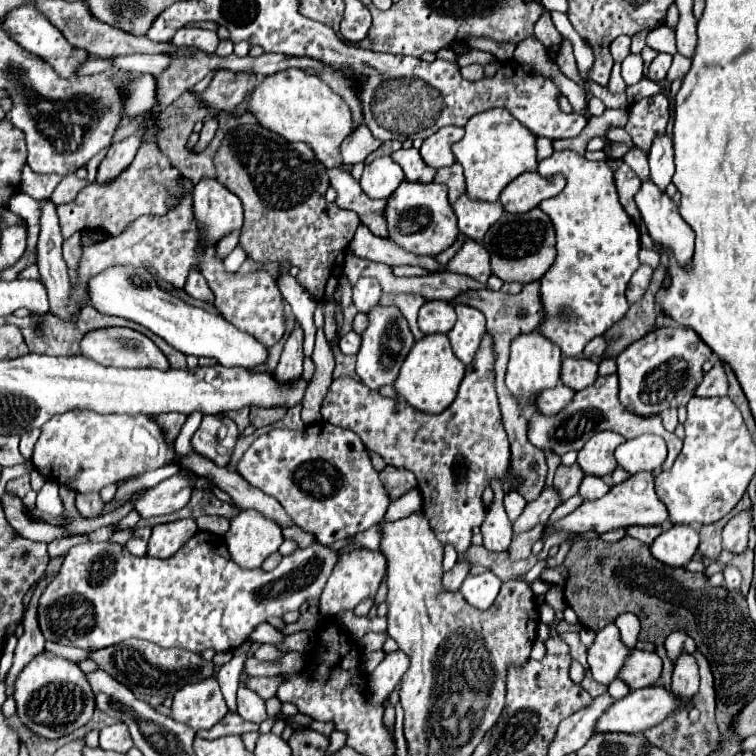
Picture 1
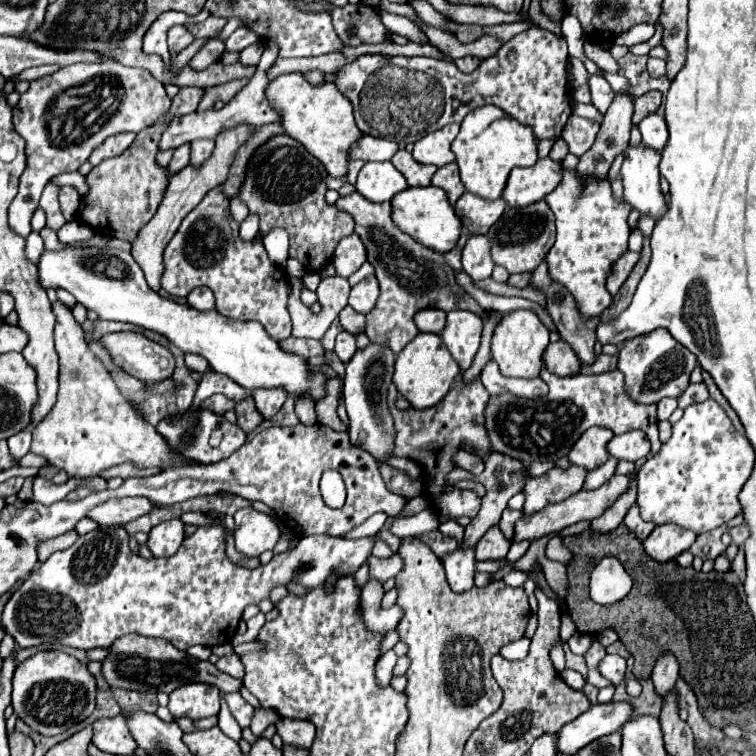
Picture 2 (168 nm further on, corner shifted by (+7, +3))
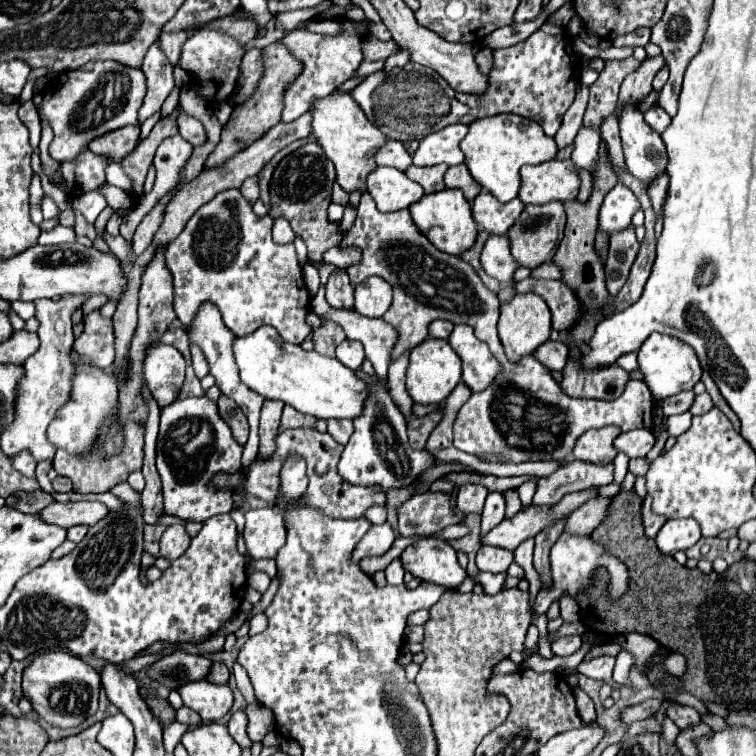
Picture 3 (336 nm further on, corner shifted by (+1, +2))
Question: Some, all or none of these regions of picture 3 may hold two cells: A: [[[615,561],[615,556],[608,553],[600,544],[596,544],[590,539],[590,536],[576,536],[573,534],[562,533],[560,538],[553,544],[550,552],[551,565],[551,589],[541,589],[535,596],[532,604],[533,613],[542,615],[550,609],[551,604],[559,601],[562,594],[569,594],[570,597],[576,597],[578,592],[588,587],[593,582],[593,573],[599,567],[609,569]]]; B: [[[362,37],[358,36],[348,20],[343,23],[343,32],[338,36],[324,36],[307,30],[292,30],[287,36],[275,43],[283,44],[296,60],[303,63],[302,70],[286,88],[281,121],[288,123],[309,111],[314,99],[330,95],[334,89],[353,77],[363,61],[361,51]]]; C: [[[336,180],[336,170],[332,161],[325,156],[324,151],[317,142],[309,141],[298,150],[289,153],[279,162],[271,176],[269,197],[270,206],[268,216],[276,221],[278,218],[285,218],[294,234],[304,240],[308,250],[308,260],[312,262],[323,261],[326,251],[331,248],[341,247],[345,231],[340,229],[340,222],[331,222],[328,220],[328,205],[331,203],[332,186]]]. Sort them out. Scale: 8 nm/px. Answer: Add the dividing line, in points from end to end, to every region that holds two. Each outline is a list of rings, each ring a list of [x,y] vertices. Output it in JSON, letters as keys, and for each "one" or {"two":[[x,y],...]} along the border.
{"A":"one","B":"one","C":"one"}

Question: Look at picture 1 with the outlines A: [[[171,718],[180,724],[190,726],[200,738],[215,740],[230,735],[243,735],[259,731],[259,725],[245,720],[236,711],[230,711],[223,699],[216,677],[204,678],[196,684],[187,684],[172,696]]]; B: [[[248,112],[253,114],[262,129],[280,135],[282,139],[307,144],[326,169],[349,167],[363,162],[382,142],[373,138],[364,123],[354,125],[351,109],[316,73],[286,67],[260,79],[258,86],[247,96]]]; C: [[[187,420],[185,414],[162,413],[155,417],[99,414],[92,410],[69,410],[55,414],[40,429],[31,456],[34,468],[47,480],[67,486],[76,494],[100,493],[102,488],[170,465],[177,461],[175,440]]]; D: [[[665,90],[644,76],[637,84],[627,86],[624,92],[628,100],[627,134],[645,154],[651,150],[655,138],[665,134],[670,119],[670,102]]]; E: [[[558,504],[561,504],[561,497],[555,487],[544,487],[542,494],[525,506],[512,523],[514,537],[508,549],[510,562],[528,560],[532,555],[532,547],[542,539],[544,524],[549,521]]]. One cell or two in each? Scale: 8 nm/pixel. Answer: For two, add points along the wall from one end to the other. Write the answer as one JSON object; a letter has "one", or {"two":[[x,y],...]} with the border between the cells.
{"A":{"two":[[229,711],[217,723],[208,729],[202,729],[198,734]]},"B":{"two":[[356,125],[342,140],[338,148],[343,165]]},"C":{"two":[[153,418],[152,420],[159,429],[162,438],[173,447]]},"D":{"two":[[663,93],[658,92],[628,104]]},"E":{"two":[[543,525],[537,524],[526,532],[514,537]]}}

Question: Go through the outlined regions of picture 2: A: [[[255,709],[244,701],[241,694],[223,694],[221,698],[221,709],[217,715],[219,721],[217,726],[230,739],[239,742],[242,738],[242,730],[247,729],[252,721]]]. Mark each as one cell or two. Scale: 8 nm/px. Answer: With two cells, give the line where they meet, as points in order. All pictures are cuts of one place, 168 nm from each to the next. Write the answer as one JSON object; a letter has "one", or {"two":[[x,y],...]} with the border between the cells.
{"A":{"two":[[222,696],[231,717],[242,729]]}}

